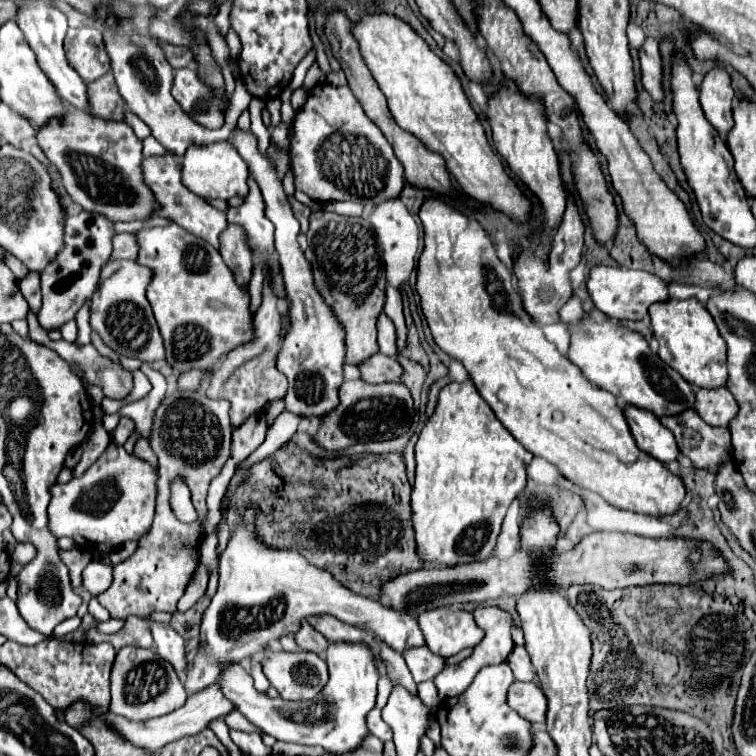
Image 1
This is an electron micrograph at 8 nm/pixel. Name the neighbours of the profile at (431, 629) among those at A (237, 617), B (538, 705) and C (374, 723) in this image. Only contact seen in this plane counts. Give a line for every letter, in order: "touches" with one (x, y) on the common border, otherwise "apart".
A: touches (420, 629)
B: apart
C: apart

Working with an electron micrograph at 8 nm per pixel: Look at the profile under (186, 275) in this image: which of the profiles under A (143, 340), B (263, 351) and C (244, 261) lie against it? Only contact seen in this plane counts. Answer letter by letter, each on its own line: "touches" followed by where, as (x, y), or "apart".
A: touches (151, 306)
B: touches (238, 346)
C: touches (231, 271)

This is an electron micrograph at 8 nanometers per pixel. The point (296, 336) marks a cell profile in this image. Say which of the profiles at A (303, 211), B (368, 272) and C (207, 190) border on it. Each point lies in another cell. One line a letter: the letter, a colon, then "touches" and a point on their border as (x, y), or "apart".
A: touches (293, 214)
B: touches (328, 304)
C: touches (242, 158)

